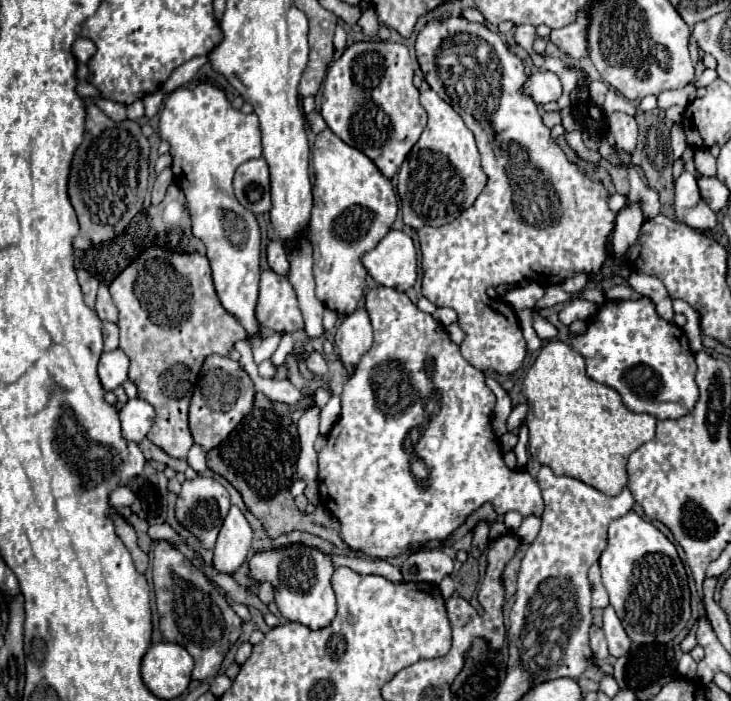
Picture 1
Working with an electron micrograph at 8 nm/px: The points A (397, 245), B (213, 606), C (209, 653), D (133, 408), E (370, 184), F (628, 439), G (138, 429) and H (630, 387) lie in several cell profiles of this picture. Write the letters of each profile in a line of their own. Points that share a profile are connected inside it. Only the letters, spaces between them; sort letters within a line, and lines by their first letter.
A
B C
D G
E
F
H

